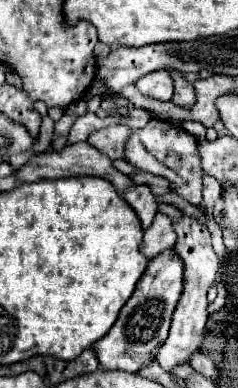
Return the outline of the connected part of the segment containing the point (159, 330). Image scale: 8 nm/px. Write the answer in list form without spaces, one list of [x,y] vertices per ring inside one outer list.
[[[165,250],[161,258],[153,258],[153,262],[149,262],[147,270],[137,282],[133,296],[121,308],[113,328],[105,334],[105,338],[93,344],[99,366],[103,370],[139,372],[149,362],[153,362],[159,352],[159,346],[167,338],[171,316],[179,296],[181,296],[181,260],[173,254],[173,250]]]

